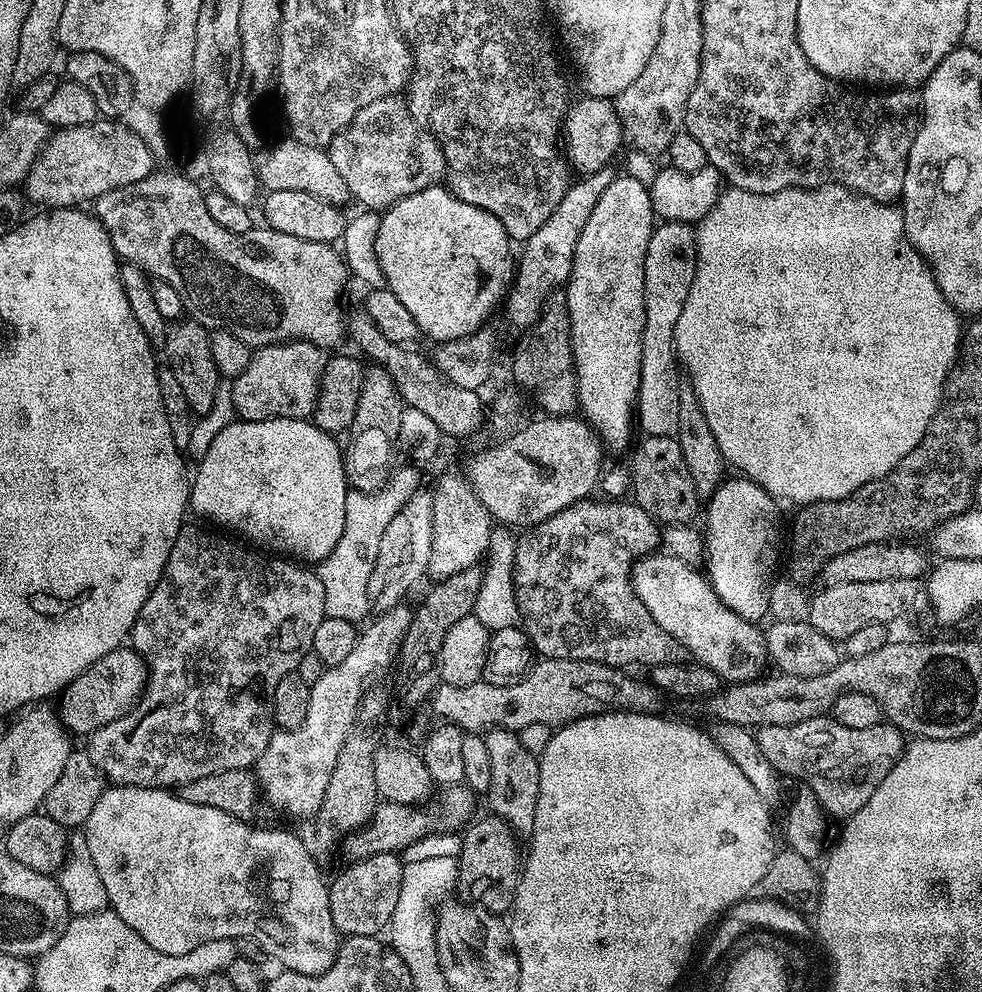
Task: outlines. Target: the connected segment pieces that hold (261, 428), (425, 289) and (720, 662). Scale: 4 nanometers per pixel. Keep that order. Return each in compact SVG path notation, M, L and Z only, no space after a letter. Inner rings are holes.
M236 418L225 429L222 429L202 457L196 467L196 476L190 480L190 508L194 513L205 516L208 520L213 520L221 529L227 530L229 533L235 534L237 537L243 538L245 541L251 542L253 545L265 544L267 551L272 554L279 554L284 558L295 558L300 562L319 562L324 560L330 554L330 550L334 550L334 546L338 546L338 538L342 538L342 526L346 526L346 498L349 494L348 479L344 473L344 454L341 445L336 445L337 437L331 432L323 432L318 425L311 419L291 420L290 418L274 418L273 420L241 420Z
M444 186L427 188L418 194L410 194L399 200L397 204L393 204L381 215L378 238L376 239L378 266L382 266L384 284L394 294L394 298L399 298L402 301L402 306L406 306L406 310L410 310L414 322L418 322L421 333L425 337L429 336L430 339L436 340L435 342L462 338L466 334L485 327L487 320L484 319L495 308L499 300L501 303L505 299L506 291L514 278L514 256L513 253L512 256L508 253L508 247L510 247L510 241L506 230L502 226L502 222L498 222L498 218L494 218L494 214L486 214L486 210L478 210L478 206L470 206L470 202L462 202L451 190Z
M649 554L639 557L631 565L632 589L636 591L636 596L642 602L642 606L650 610L650 618L654 618L654 622L658 622L658 626L662 626L666 634L673 636L695 663L705 664L724 682L747 682L757 679L765 671L764 664L766 665L768 660L768 650L764 647L764 632L756 629L759 627L753 621L734 614L718 598L718 594L708 583L707 575L703 571L696 571L700 570L673 556Z

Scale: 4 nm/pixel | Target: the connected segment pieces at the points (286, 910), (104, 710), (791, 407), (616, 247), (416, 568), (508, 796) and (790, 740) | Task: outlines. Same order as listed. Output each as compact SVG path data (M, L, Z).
M127 786L105 787L102 798L98 798L94 810L90 810L90 818L82 826L82 835L89 848L90 858L94 858L94 870L98 870L98 878L102 878L102 886L106 886L108 908L134 930L146 942L146 946L154 946L154 950L162 954L190 954L194 946L202 946L211 940L226 938L235 940L237 936L255 938L269 957L272 956L289 972L317 976L328 969L336 960L338 933L334 926L334 918L330 918L330 898L328 897L329 881L324 881L312 852L292 832L283 832L280 828L255 828L255 823L239 820L222 810L214 810L214 806L198 806L194 802L186 802L175 791L166 788L130 788Z
M121 646L110 650L98 662L94 662L85 672L78 674L59 693L60 712L58 708L58 719L69 733L87 737L97 732L102 726L114 722L114 718L122 718L135 706L140 699L146 679L148 668L144 660L131 646Z
M821 184L819 188L787 188L778 190L774 194L754 194L750 190L729 187L721 191L720 200L698 222L696 233L696 269L694 270L693 285L690 286L689 297L678 319L676 330L676 355L682 363L683 371L688 371L687 379L694 386L698 394L698 402L702 402L702 414L706 414L706 422L710 422L710 430L714 430L714 442L718 442L718 450L722 450L725 461L737 468L741 477L752 480L758 486L762 486L777 501L789 500L792 506L813 504L819 500L841 500L847 496L854 496L864 484L875 480L881 480L889 472L894 471L898 462L906 458L922 442L926 430L932 419L942 407L942 401L946 396L946 385L950 380L950 373L957 363L962 352L962 328L960 332L961 313L957 312L949 300L944 297L932 269L928 267L928 261L921 256L915 246L908 240L904 229L904 213L895 203L883 204L872 200L868 196L862 196L851 188L843 188L840 184Z
M624 174L617 175L616 180L606 186L602 198L598 198L598 206L594 206L582 230L582 238L578 238L578 246L574 246L574 266L566 285L578 408L583 419L596 428L597 435L605 441L624 440L632 430L634 432L634 405L639 394L639 364L642 362L642 328L646 320L643 266L647 243L654 229L648 189L645 181L643 184L638 177Z
M424 491L413 492L408 501L392 515L386 531L382 533L378 587L374 592L374 608L377 613L401 603L405 599L404 595L428 572L430 550L434 542L434 496L431 491Z
M493 730L487 733L486 739L490 750L490 790L486 794L486 800L492 807L489 808L491 815L503 820L517 837L531 837L534 810L538 806L539 759L530 750L521 747L515 732Z
M828 716L810 718L810 722L798 722L794 726L766 724L759 729L758 739L766 762L770 762L776 773L808 784L821 809L829 817L839 818L852 816L870 802L870 794L878 790L882 778L890 774L906 747L900 729L887 722L869 726L867 730L850 730L850 726L842 726Z

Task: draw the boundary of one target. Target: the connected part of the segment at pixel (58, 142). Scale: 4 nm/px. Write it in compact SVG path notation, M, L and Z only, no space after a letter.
M97 118L93 124L53 131L39 159L28 171L26 196L45 209L74 208L94 202L110 190L142 182L154 171L154 157L146 142L127 123Z

